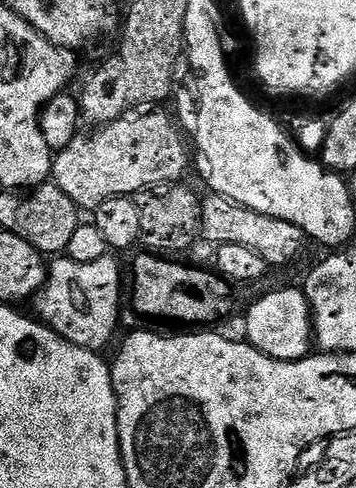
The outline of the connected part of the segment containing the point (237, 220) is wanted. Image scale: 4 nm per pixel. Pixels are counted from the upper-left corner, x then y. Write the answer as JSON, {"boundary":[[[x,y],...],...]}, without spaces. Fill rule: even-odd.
{"boundary":[[[210,195],[202,201],[202,232],[203,238],[214,241],[215,246],[240,243],[240,247],[248,247],[256,251],[266,260],[267,266],[286,265],[294,261],[308,244],[306,234],[292,223],[284,223],[284,219],[276,219],[272,215],[264,215],[260,211],[252,211],[243,205],[229,201],[227,197]]]}

